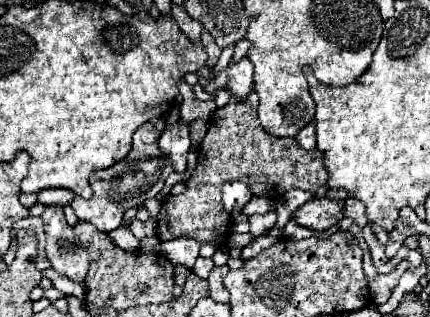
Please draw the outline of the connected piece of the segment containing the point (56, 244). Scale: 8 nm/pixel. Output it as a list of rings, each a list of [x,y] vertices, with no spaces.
[[[47,205],[43,215],[45,233],[47,233],[47,257],[51,267],[67,275],[71,281],[83,283],[87,275],[87,249],[83,249],[73,235],[73,229],[67,225],[63,207]]]

